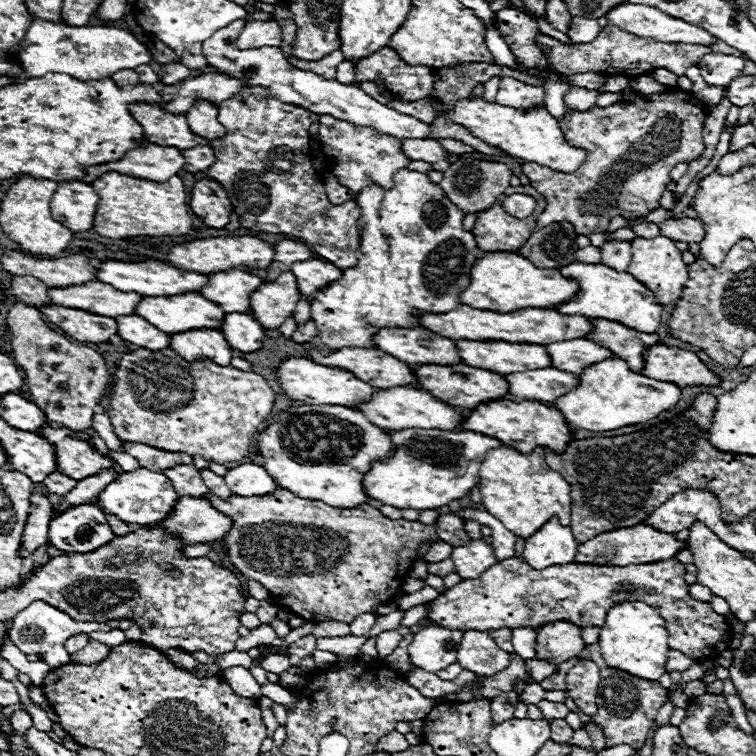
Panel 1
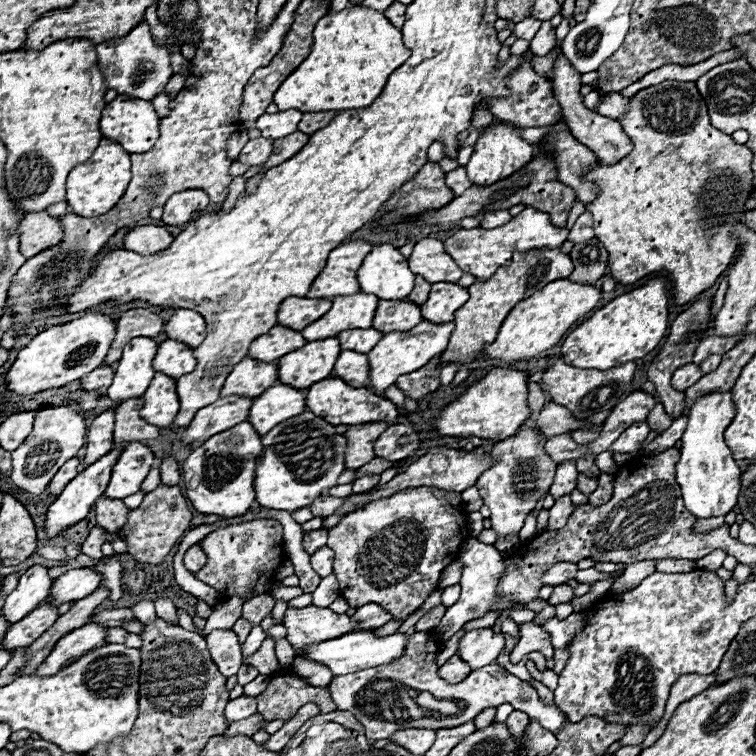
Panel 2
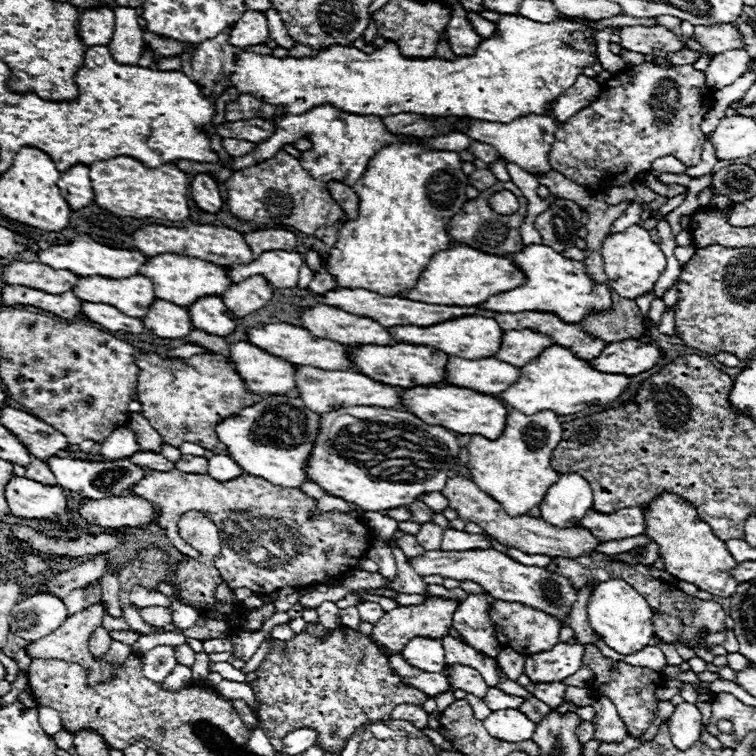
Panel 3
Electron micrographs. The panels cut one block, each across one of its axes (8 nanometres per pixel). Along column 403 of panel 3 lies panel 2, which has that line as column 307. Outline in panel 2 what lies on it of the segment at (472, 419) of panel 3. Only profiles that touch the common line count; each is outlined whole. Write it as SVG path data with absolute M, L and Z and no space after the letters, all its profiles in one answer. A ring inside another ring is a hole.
M326 378L322 382L312 384L306 392L306 398L308 398L308 410L312 410L316 416L324 418L330 424L360 426L368 422L396 422L398 418L398 410L390 400L376 396L368 388L352 388L340 378Z

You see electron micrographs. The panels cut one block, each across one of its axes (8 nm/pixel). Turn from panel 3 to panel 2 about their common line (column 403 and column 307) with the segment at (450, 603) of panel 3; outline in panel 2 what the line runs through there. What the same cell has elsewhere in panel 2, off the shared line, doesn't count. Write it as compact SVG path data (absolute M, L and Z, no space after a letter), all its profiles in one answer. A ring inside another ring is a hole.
M288 608L284 622L288 630L288 642L296 650L306 650L314 644L340 638L352 632L358 622L348 614L336 614L330 608Z

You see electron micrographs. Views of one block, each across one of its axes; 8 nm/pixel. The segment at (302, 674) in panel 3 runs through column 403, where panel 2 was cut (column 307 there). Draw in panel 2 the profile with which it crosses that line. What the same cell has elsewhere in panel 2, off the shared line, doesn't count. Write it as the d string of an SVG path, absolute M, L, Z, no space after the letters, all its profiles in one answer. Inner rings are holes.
M286 668L282 674L274 674L268 688L256 696L258 702L258 714L264 716L264 720L288 720L300 710L300 706L314 702L320 706L320 714L328 714L336 710L336 704L328 690L320 690L314 686L308 686L304 678L298 678L290 668Z

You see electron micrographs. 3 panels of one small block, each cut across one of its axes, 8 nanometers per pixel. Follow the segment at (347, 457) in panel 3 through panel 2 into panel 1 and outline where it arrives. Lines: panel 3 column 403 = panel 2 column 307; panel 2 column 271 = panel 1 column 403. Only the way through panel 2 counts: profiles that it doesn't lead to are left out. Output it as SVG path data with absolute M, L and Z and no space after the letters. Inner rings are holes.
M402 430L388 434L396 444L396 450L384 458L384 462L376 462L376 466L372 466L364 478L364 490L368 490L370 498L400 510L432 510L446 506L452 500L464 498L472 488L480 484L478 472L486 452L502 448L496 438L468 430Z

